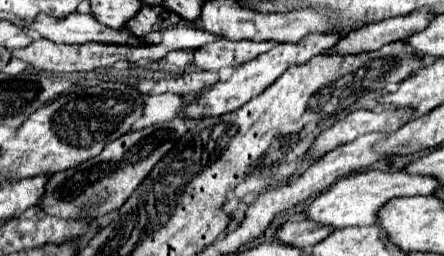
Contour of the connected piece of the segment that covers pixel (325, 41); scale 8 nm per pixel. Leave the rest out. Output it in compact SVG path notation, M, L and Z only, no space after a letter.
M311 34L311 36L305 36L301 42L293 44L293 42L283 42L283 44L277 44L273 50L265 52L265 54L259 54L257 58L253 58L251 62L235 68L235 72L231 74L229 80L225 82L217 82L209 88L205 88L201 92L201 96L193 98L185 108L183 108L183 116L185 118L191 118L191 120L197 120L197 118L207 118L207 116L221 116L221 114L227 114L227 112L233 112L237 108L241 108L241 104L245 104L249 98L261 94L267 86L271 86L287 68L291 68L293 64L305 64L309 62L313 56L317 54L323 54L325 50L329 50L331 46L335 46L339 42L339 36L337 34Z

